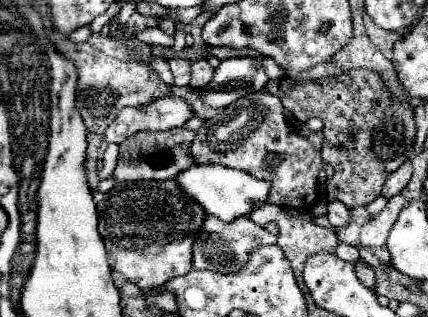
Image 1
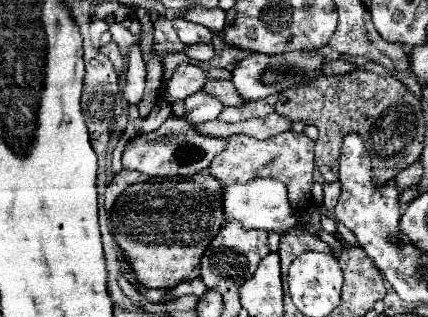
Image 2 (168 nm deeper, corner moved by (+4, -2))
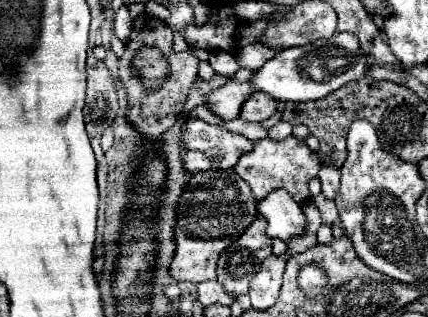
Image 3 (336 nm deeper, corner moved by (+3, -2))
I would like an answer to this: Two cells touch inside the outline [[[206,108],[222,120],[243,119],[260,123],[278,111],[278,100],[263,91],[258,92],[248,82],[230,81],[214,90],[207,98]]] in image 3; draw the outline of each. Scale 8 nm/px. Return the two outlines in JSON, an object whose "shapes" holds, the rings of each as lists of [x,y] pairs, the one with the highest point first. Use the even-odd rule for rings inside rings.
{"shapes":[[[[228,80],[225,85],[210,93],[205,106],[222,120],[235,120],[240,118],[243,104],[256,92],[256,88],[248,82]]],[[[257,91],[243,104],[243,108],[240,111],[240,119],[260,123],[270,119],[277,111],[278,100],[275,100],[269,94],[264,94],[263,91]]]]}

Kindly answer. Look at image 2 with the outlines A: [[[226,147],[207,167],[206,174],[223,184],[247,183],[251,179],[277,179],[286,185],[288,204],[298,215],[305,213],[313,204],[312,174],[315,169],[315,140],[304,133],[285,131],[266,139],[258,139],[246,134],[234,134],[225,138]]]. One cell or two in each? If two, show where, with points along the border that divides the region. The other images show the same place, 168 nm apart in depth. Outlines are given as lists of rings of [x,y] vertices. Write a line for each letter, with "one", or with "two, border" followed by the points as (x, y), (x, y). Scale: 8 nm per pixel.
A: one

